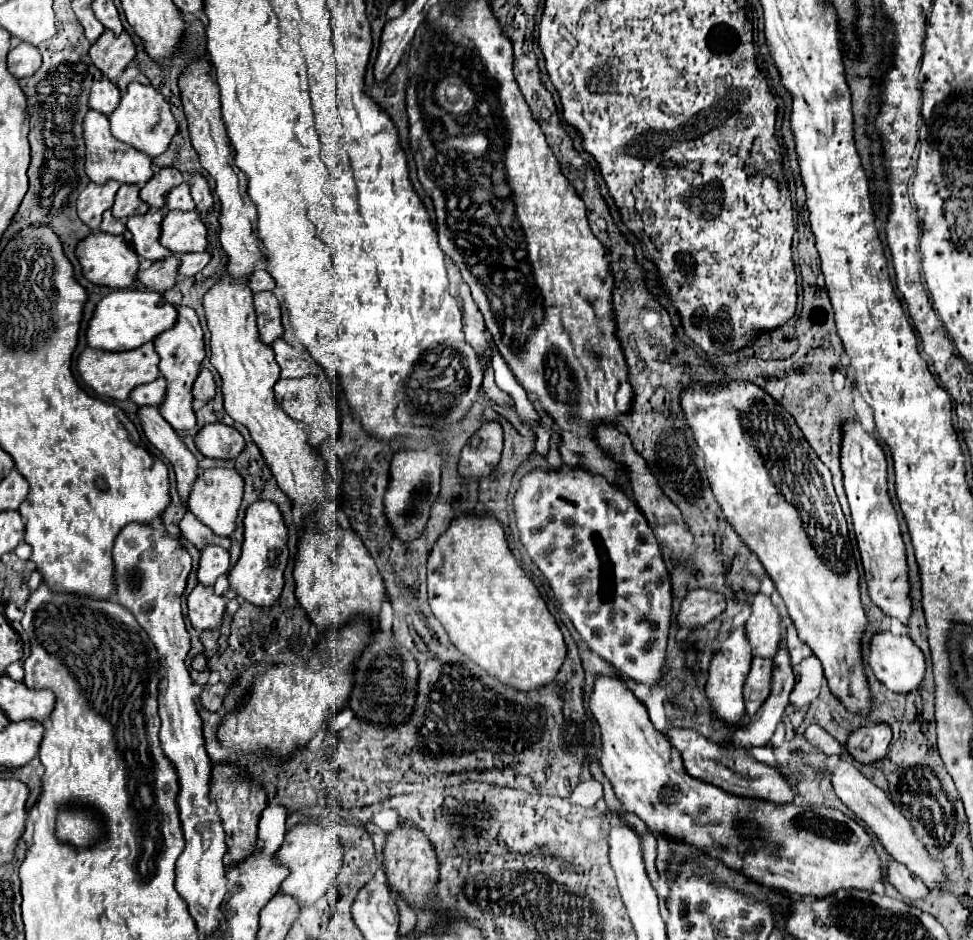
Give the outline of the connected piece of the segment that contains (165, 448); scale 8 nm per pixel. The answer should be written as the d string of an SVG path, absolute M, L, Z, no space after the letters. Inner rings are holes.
M143 405L143 407L139 407L137 417L141 421L147 441L153 447L157 447L171 461L171 465L175 469L175 477L177 477L179 497L183 501L187 501L193 477L197 477L197 459L185 447L185 443L179 441L177 433L173 433L171 425L159 415L159 407Z

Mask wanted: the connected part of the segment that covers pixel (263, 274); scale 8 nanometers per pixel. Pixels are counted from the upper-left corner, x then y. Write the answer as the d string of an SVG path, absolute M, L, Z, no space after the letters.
M258 261L255 266L255 271L250 277L249 288L253 293L271 291L276 286L275 280L265 270L264 263L264 261Z

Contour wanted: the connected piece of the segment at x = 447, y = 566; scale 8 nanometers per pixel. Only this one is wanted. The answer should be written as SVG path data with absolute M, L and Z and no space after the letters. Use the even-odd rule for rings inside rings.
M491 515L459 517L433 545L427 561L429 605L449 633L451 643L491 677L517 691L535 691L555 681L567 657L567 645L541 593L511 555L503 527Z

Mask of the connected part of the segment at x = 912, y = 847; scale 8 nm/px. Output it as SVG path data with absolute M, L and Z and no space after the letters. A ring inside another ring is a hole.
M839 761L833 769L831 769L831 783L835 787L835 793L839 795L839 799L879 837L879 841L883 843L883 847L887 849L887 853L891 857L895 857L897 861L905 863L911 873L915 873L917 877L923 879L923 883L927 887L937 887L937 883L945 881L945 873L943 873L943 865L939 861L935 861L933 857L929 857L929 853L925 851L923 843L915 837L911 823L905 819L905 815L891 803L891 799L887 797L885 791L881 791L879 787L875 787L867 777L863 777L851 763Z

